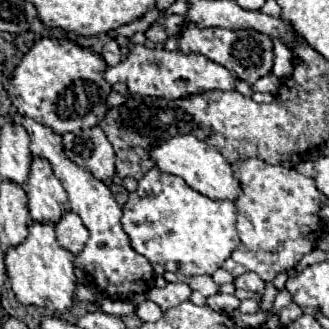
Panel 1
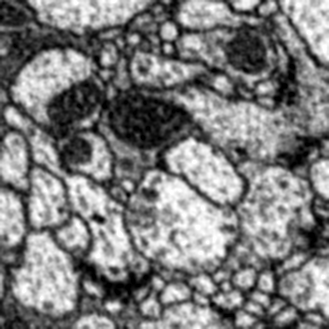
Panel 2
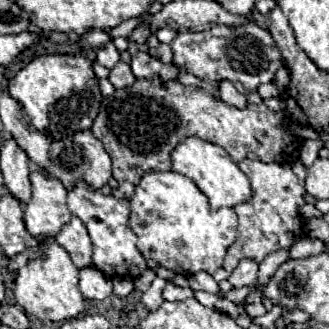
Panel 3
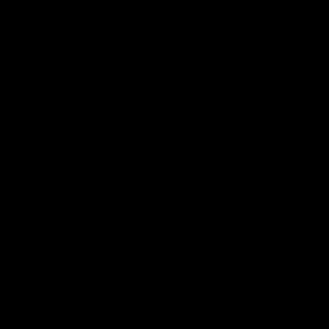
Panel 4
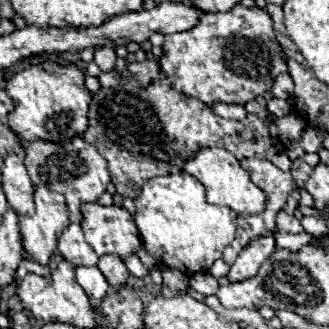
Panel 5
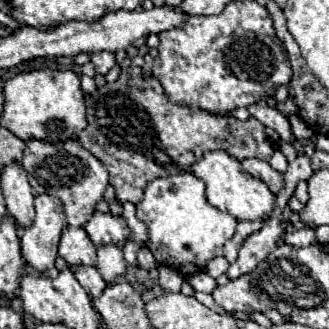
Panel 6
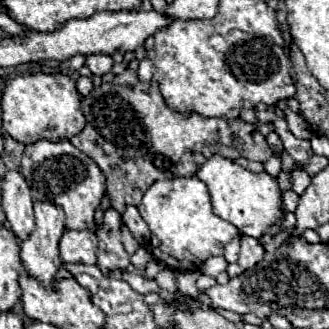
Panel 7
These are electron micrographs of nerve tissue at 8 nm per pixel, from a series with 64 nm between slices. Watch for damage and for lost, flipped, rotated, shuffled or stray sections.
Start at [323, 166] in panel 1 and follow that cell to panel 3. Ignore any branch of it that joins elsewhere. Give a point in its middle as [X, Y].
[323, 183]

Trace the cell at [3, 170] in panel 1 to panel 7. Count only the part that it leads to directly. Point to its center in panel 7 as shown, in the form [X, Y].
[18, 204]

